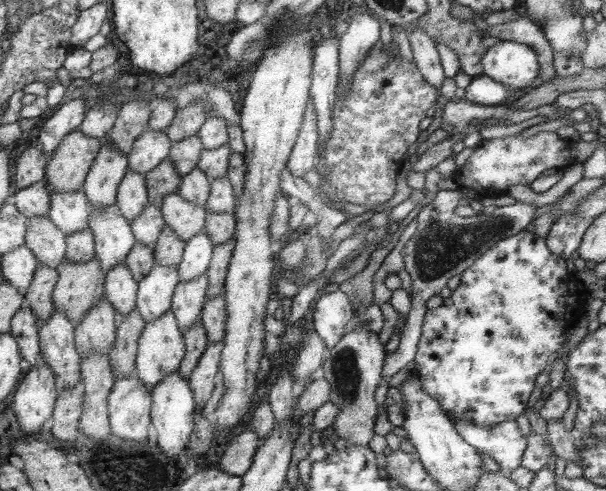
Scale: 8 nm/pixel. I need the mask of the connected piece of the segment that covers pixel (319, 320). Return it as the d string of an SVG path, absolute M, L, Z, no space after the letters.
M343 289L320 293L311 308L315 331L332 349L346 333L347 323L354 317L354 309Z

